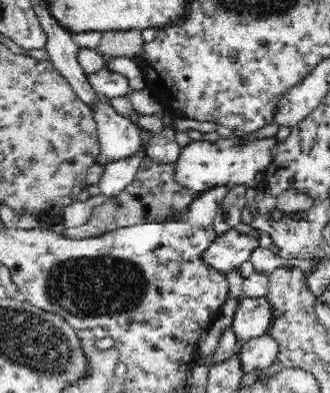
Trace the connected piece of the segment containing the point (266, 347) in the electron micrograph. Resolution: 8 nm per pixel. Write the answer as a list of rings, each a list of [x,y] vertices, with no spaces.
[[[273,333],[248,338],[243,346],[245,371],[269,368],[278,359],[279,352],[281,352],[281,343]]]

